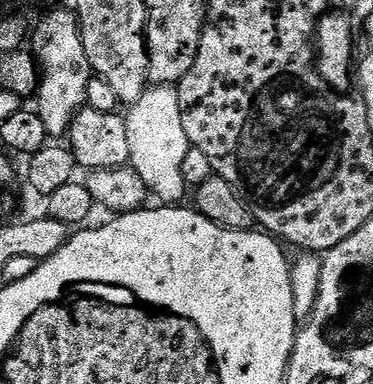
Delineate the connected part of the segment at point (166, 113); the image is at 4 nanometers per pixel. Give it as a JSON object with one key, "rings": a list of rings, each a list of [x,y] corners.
{"rings":[[[151,87],[137,99],[135,105],[126,110],[125,120],[129,131],[129,162],[130,168],[145,183],[148,194],[152,198],[160,197],[163,203],[179,203],[183,196],[188,196],[189,187],[181,175],[181,163],[185,163],[185,155],[191,148],[189,139],[185,135],[185,123],[181,123],[181,103],[179,102],[179,90],[175,87]]]}

